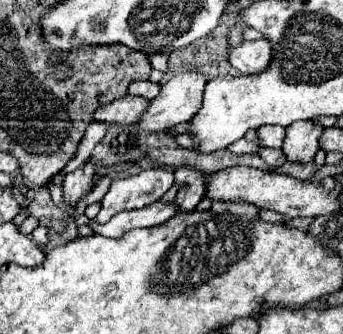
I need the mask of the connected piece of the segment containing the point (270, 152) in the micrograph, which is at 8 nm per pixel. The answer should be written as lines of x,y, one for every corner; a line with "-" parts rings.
263,147
259,151
259,155
271,165
271,167
281,167
283,163
287,163
287,157
283,155
281,149
269,149
269,147

